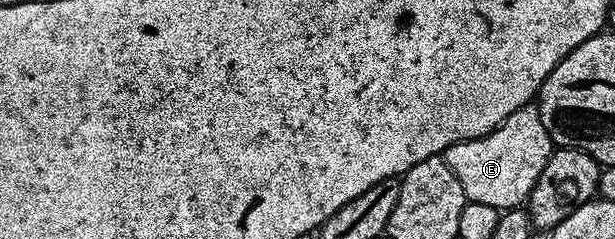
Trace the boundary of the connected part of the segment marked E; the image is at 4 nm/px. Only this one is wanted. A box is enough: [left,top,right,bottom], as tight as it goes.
[444,105,555,210]

